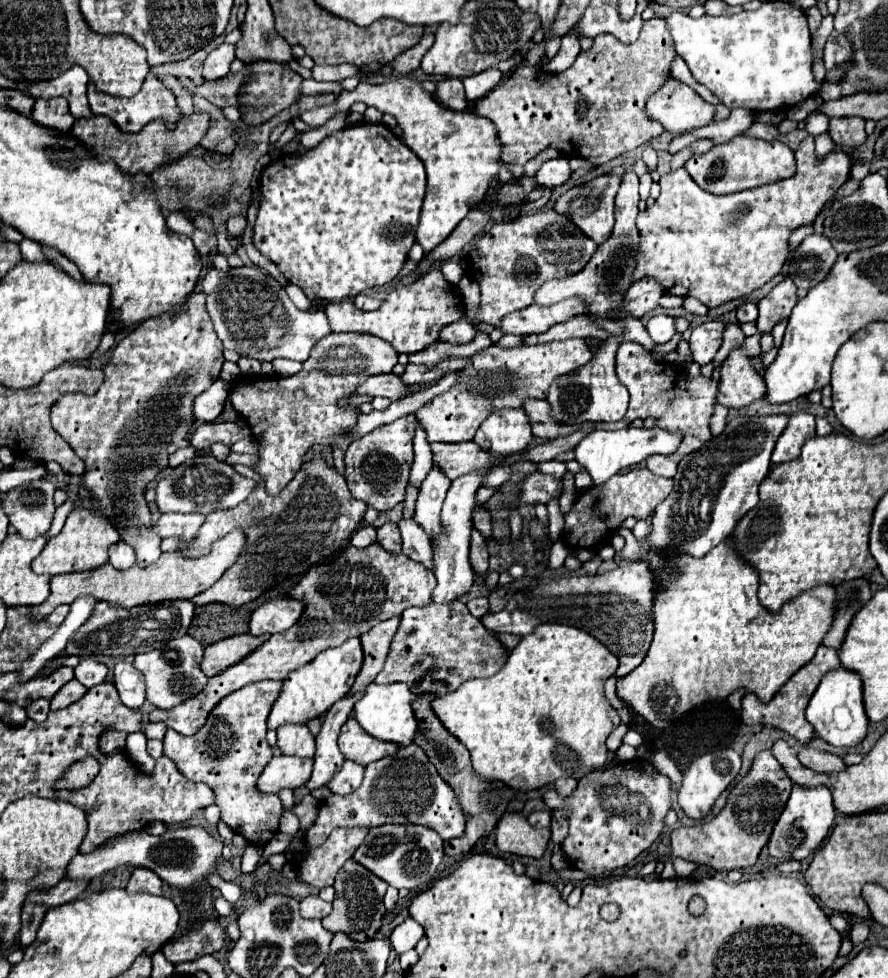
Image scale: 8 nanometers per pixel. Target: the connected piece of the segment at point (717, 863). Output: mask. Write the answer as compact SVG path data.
M770 751L758 753L752 763L750 773L732 789L726 807L710 823L698 827L680 827L672 831L672 855L692 861L696 865L708 865L716 871L732 871L752 867L768 843L768 837L778 821L788 797L790 797L790 779L778 765L776 757Z

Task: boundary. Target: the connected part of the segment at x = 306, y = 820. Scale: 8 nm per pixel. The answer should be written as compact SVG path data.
M306 795L298 805L294 805L292 813L298 817L298 821L300 821L300 829L306 831L306 829L316 821L318 801L316 801L312 795Z

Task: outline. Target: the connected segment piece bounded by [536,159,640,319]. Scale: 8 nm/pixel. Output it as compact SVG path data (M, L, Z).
M624 159L626 175L622 177L622 183L620 183L620 189L616 195L616 225L614 225L614 231L608 237L608 241L598 245L596 253L592 255L592 259L580 273L544 283L536 291L538 305L552 305L552 303L558 303L568 297L580 297L588 305L588 315L614 319L614 309L616 309L616 305L622 303L622 297L624 297L626 289L630 287L630 277L632 277L632 271L636 265L636 243L640 241L640 235L636 229L636 215L638 215L638 201L640 201L638 199L638 175L632 171L632 165L634 165L634 159Z

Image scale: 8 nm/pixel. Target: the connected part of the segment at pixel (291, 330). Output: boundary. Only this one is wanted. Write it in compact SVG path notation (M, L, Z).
M258 267L230 269L226 275L224 271L210 269L200 287L206 293L208 313L220 341L226 349L236 351L240 357L258 361L274 361L284 357L304 363L310 357L312 347L322 337L332 333L324 309L314 313L296 309L296 305L284 295L282 285L274 277L264 275Z

